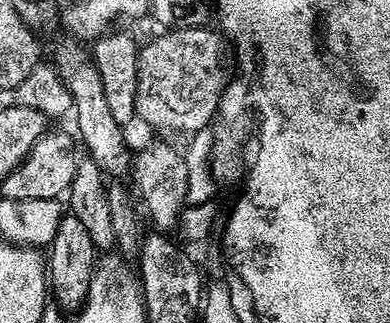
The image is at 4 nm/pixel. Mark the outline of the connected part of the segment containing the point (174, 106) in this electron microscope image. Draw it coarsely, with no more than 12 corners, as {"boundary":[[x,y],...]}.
{"boundary":[[163,30],[138,49],[135,114],[163,132],[214,121],[224,37]]}

